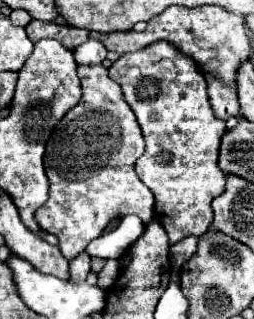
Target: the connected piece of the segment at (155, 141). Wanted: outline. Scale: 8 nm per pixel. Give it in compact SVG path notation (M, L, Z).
M159 40L145 46L139 52L123 54L109 68L109 76L123 88L125 100L137 116L137 122L145 136L145 154L137 160L135 168L141 182L155 196L155 220L165 228L169 244L175 244L187 236L205 234L213 222L211 202L225 192L225 174L217 166L219 142L225 134L225 120L219 120L209 104L207 84L197 64L171 42Z

